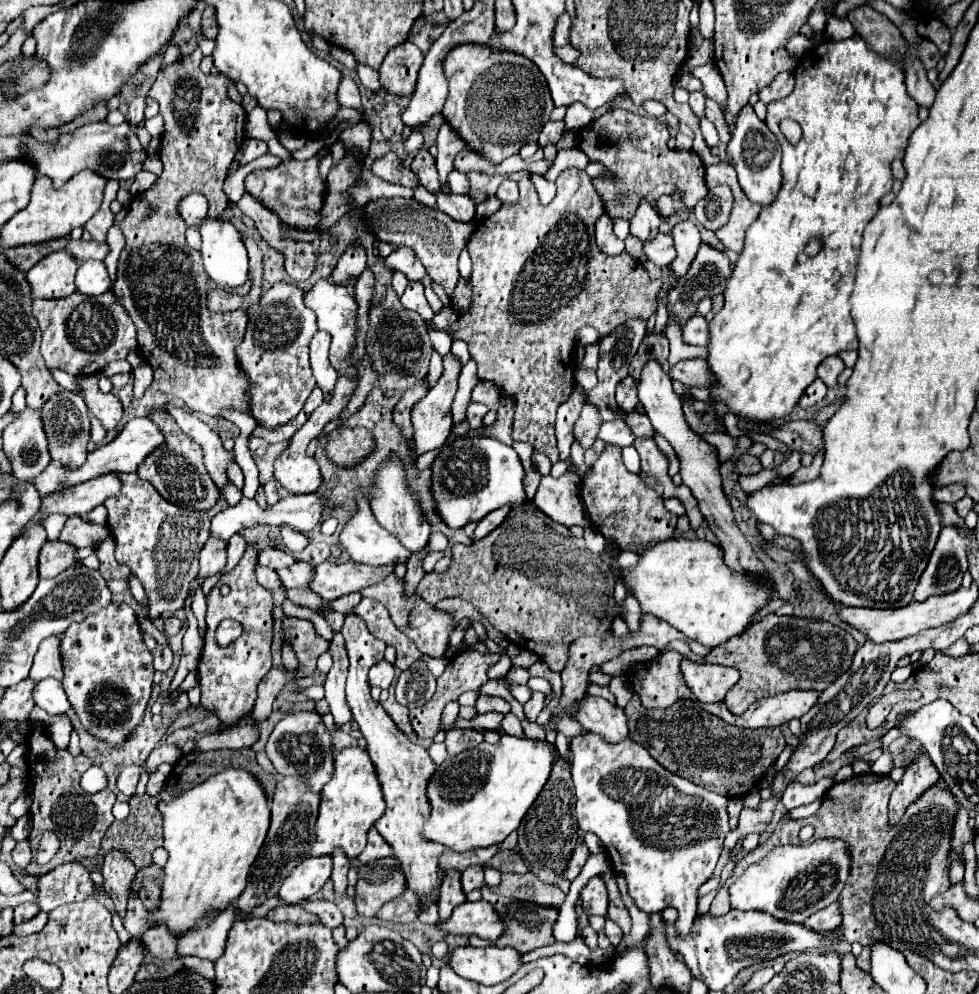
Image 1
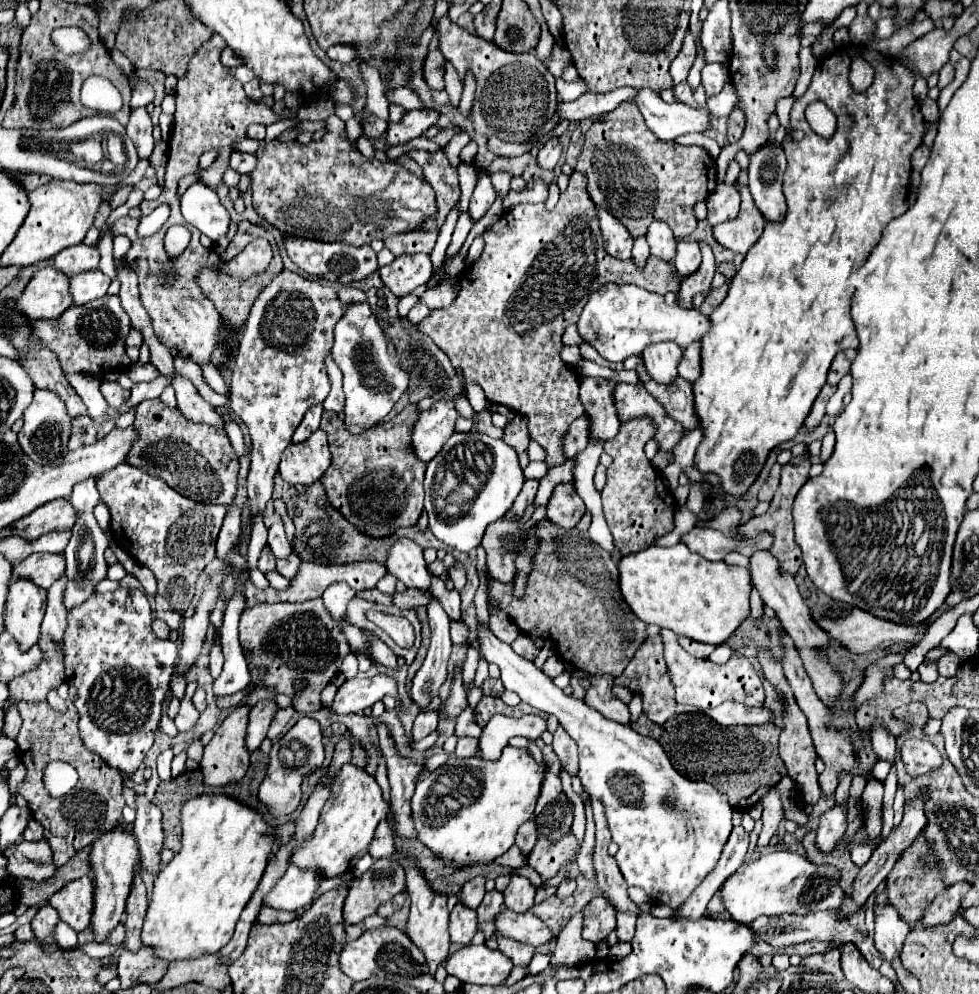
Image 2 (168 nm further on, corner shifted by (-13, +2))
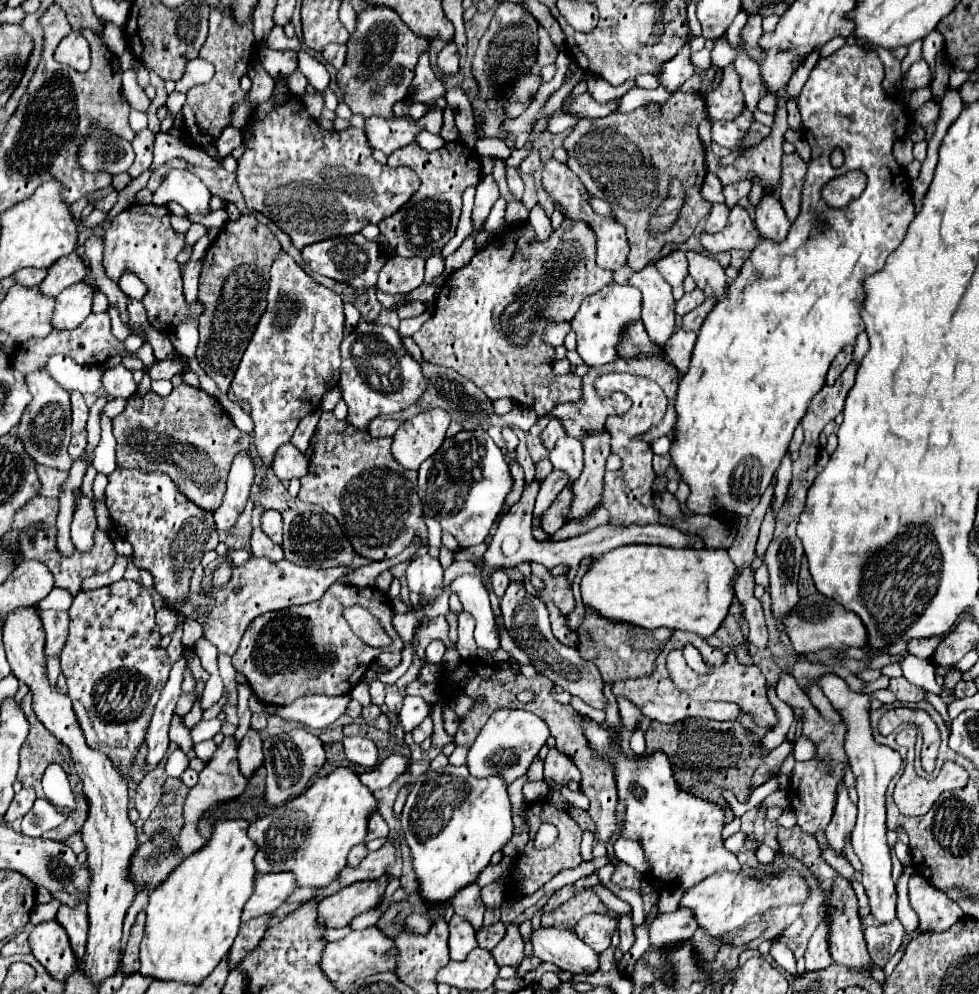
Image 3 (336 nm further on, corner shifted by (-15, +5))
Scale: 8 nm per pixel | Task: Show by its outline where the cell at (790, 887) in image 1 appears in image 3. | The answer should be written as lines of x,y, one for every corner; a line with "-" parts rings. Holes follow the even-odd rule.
753,869
741,873
713,873
705,881
687,889
679,901
679,907
691,909
697,925
711,937
721,937
733,929
741,929
755,915
791,903
803,903
807,899
807,885
795,871
787,871
779,877
759,877
749,875

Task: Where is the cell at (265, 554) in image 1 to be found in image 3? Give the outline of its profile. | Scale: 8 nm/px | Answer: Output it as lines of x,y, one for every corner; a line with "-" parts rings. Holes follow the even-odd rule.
265,511
261,515
261,529
267,537
271,537
275,543
281,543
283,539
283,521
279,517
279,511

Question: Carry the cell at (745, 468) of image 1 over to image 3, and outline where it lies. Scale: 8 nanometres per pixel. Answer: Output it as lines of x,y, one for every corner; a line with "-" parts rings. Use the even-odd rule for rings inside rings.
769,509
767,517
763,519
763,525
761,525
761,533
759,533
759,541
757,541
757,551
755,551
757,557
764,557
769,541
773,537
773,525
775,525
775,519
773,519
773,513

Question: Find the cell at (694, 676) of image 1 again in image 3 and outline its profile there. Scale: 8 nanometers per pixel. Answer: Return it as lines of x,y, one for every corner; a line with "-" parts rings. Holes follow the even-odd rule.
671,651
669,657
667,657
667,669
669,669
675,685
679,685
679,689
683,689
689,697
695,697
697,701
729,701
729,703
737,703
741,707
741,711
751,715
753,721
757,725
761,725
763,729
773,729
777,725
775,709
767,699
765,677
763,677
763,673
761,673
761,669
757,665
745,667
735,659
733,653
729,653
725,665
711,667
709,675
697,675
691,667
687,667
681,651

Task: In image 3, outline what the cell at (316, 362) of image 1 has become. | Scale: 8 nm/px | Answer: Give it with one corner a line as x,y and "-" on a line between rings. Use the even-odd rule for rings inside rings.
335,387
335,389
327,391
327,393
323,395
321,409
323,409
323,411
333,411
333,407
337,405
337,401
339,401
339,399
341,399
341,389
339,389
339,387

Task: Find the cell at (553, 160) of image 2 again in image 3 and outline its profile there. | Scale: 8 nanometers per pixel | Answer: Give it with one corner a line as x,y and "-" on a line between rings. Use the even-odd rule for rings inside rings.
529,153
523,161
521,161
521,165
519,165
519,171
521,173
533,173
537,167
541,165
541,161
539,161
539,155
537,153

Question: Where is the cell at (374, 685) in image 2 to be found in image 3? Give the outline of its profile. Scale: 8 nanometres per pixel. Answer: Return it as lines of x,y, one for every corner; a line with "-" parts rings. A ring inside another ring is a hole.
307,695
297,697
291,705
275,707
275,715
299,723
311,729
325,729
337,717
345,713
349,697
323,697
323,695

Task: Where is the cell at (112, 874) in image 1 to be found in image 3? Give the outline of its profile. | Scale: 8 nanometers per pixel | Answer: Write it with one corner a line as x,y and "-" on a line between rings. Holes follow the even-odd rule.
139,913
131,927
127,947
123,951
123,967
121,967
123,975
133,975
139,971
139,943
143,939
143,929
145,929
145,913

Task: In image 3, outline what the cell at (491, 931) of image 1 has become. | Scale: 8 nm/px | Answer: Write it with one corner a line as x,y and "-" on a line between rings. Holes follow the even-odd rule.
541,927
531,937
535,957
555,963
573,975
591,975
599,969
599,955
589,949
573,931
557,927

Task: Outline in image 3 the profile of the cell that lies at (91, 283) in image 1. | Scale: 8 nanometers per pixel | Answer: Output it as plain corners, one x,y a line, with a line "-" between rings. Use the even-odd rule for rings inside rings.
87,283
71,285
71,289
65,289
55,297
55,311
51,325
57,331
67,331
75,329
79,323
87,319
91,313
91,301
93,301
93,289

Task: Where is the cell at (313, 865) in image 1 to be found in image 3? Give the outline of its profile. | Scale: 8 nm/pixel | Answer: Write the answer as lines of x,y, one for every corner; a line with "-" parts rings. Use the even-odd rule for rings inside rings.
267,873
255,877
255,887
245,903
241,921
255,919
265,913
273,913
277,907
285,903
289,893
295,891
295,877
291,873

